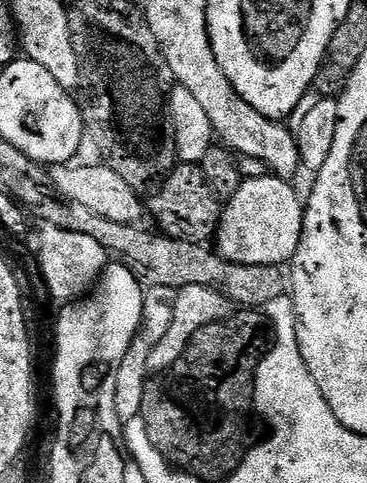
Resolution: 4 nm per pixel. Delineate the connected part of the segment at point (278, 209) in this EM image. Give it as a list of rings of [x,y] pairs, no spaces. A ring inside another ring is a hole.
[[[266,174],[259,179],[243,179],[236,192],[222,210],[222,224],[218,227],[216,250],[223,259],[244,265],[264,265],[281,268],[294,258],[302,236],[302,217],[304,214],[303,196],[294,192],[293,182]]]

